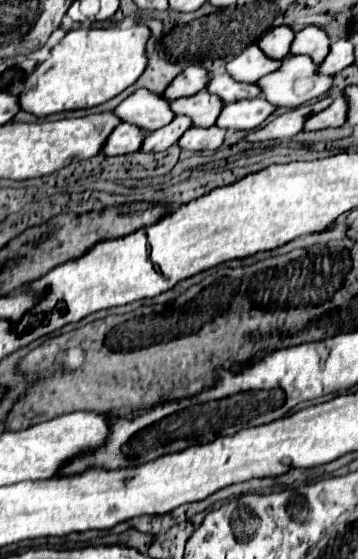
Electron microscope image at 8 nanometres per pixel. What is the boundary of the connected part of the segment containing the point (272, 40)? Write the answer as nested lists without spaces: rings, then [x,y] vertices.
[[[274,27],[258,41],[258,47],[262,47],[262,51],[268,57],[282,59],[290,53],[292,39],[294,39],[294,31],[290,27]]]

